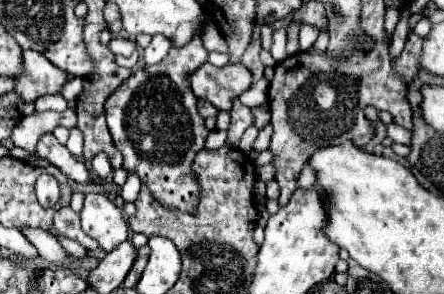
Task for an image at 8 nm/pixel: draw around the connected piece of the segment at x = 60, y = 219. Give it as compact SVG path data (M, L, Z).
M67 206L67 208L61 208L61 210L55 214L55 230L59 232L59 236L77 240L81 246L99 248L99 244L95 244L95 240L89 238L89 236L83 232L81 222L79 222L79 214L75 214L69 206Z

